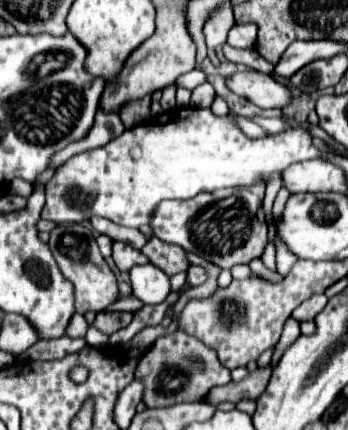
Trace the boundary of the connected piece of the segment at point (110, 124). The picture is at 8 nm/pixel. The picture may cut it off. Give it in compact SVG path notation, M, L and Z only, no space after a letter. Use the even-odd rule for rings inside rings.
M99 109L97 115L95 115L95 123L93 127L89 129L87 137L75 141L75 143L69 143L61 153L57 151L49 163L49 167L59 167L63 165L67 159L71 159L73 155L81 153L81 151L87 151L87 149L93 149L93 147L103 147L105 143L109 143L111 139L119 137L121 133L125 131L123 123L121 123L121 117L119 113L115 111L105 111L105 109Z

